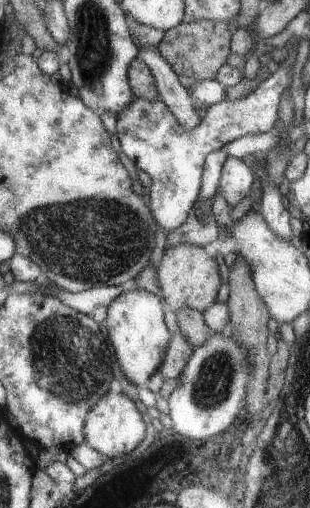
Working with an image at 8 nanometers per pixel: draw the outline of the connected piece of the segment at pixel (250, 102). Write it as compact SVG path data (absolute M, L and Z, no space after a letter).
M279 64L277 70L271 73L269 78L262 80L258 84L258 88L246 97L237 100L225 98L221 102L210 105L206 116L202 119L202 123L192 131L183 128L183 125L163 100L148 101L147 99L136 98L130 108L119 115L117 137L121 142L121 148L131 160L137 163L139 170L143 170L143 172L152 176L152 187L148 192L151 198L149 205L156 221L163 230L163 234L168 236L169 233L179 228L189 218L191 209L196 205L197 198L199 198L205 158L211 152L216 150L223 151L225 144L245 136L245 134L261 134L261 132L269 130L278 122L275 113L277 112L277 103L279 102L280 94L286 90L286 87L291 82L292 66L293 64L291 66Z

